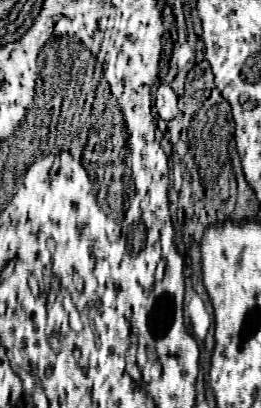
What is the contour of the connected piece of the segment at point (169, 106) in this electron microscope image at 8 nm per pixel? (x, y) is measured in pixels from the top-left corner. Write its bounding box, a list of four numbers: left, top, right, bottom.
[156,82,178,120]

